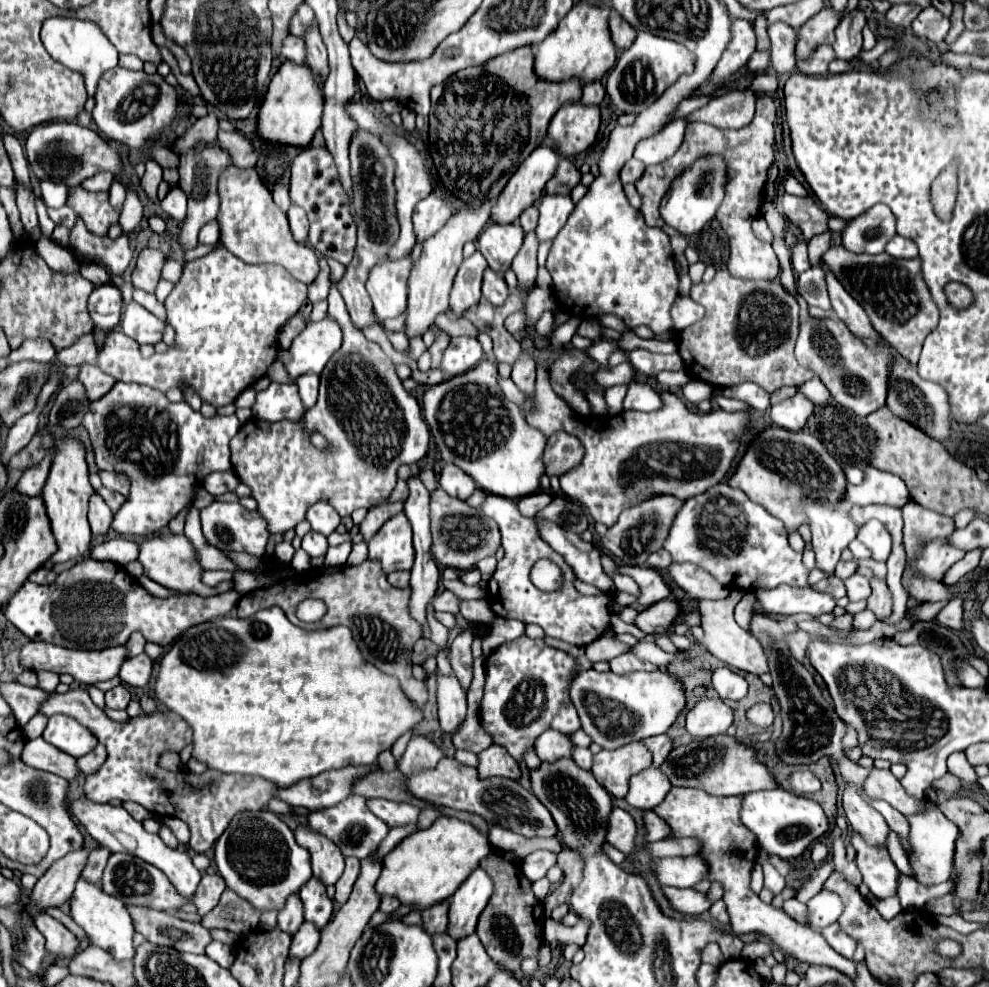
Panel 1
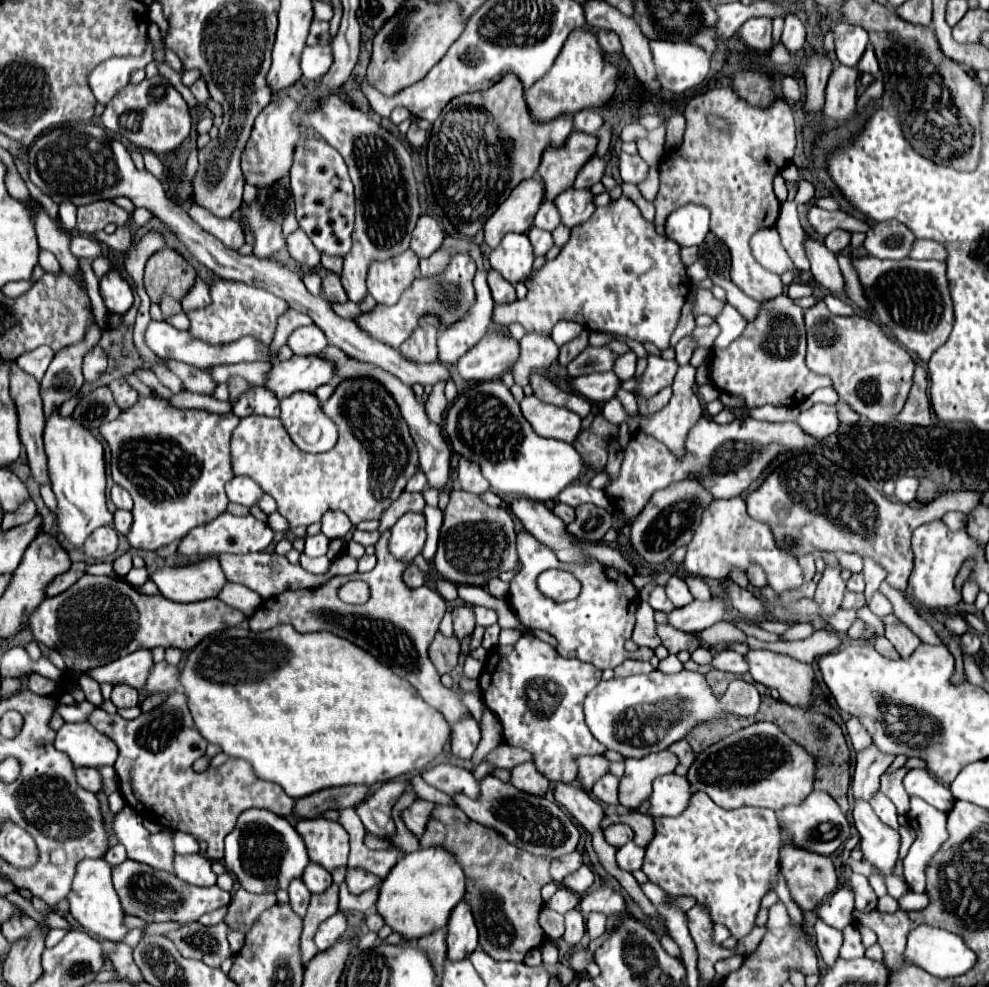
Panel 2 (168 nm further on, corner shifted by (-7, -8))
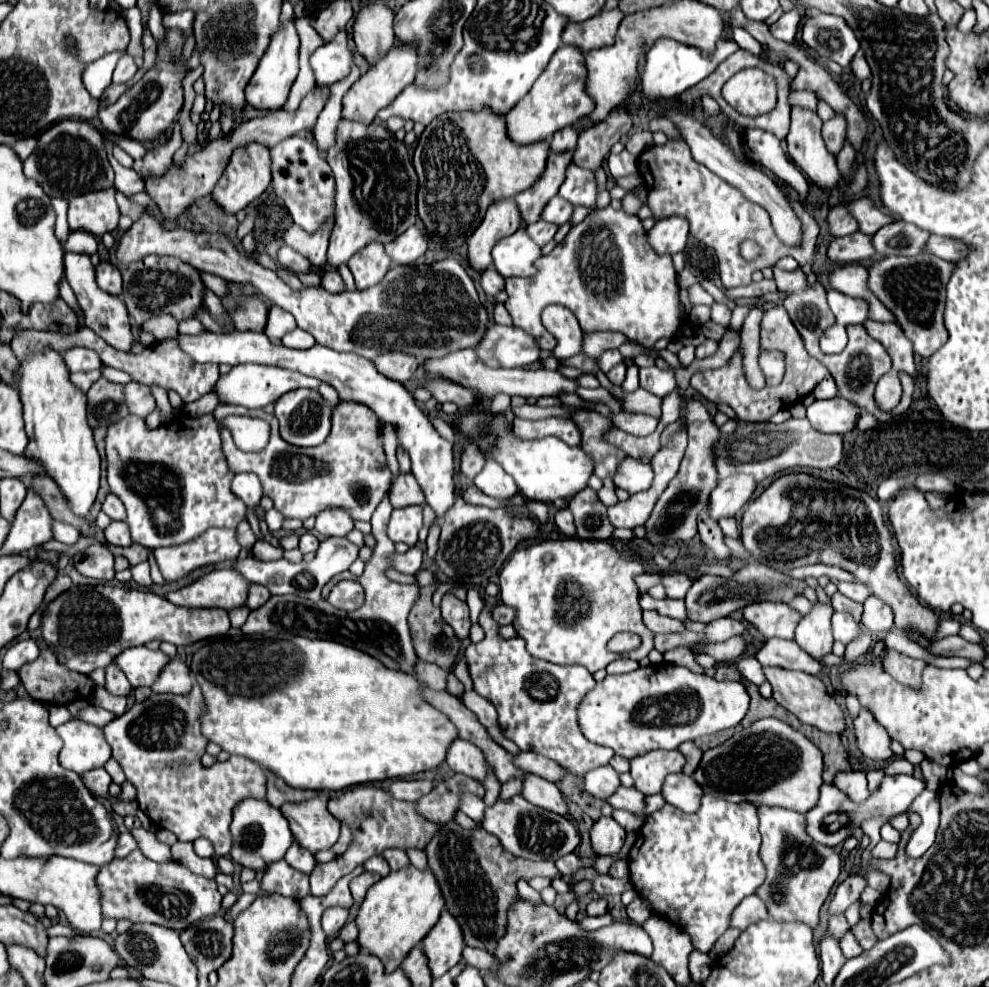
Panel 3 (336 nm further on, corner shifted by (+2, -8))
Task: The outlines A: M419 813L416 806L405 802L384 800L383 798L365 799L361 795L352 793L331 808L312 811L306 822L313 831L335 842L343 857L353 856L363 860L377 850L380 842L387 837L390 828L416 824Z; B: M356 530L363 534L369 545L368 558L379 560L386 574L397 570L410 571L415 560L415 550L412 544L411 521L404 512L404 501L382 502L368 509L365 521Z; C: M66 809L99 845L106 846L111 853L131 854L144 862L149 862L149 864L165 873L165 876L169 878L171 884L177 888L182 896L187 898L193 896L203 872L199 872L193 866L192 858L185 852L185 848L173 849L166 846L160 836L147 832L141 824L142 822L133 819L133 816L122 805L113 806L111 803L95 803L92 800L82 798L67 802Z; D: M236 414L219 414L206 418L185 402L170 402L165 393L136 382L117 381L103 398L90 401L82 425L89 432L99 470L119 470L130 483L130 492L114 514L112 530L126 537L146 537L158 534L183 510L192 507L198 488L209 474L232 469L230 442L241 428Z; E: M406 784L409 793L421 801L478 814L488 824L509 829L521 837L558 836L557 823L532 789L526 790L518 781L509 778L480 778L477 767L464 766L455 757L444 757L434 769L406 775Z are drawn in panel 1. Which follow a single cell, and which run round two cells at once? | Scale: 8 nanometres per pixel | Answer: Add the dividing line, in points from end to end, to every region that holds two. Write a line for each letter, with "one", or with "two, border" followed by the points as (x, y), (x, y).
A: two, border (368, 799), (366, 801), (367, 806), (390, 827)
B: two, border (403, 511), (401, 510), (393, 515), (372, 536), (368, 543)
C: one
D: one
E: one

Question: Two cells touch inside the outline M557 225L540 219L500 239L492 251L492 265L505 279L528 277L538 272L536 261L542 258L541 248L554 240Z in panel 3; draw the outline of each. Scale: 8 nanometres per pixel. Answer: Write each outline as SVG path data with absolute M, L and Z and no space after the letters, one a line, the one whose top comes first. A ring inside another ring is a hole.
M540 219L538 222L534 222L531 225L524 225L527 234L532 238L532 241L536 242L536 245L544 247L545 244L554 240L553 236L558 230L557 225L552 225L551 222L543 221Z
M523 224L514 234L496 243L492 251L492 265L505 279L535 275L538 272L536 261L542 258L541 248L529 237Z

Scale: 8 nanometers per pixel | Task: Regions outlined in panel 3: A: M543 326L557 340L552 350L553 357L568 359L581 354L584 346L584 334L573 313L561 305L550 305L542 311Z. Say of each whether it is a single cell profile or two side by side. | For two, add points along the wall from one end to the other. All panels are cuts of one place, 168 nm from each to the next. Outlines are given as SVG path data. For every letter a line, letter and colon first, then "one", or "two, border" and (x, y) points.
A: one

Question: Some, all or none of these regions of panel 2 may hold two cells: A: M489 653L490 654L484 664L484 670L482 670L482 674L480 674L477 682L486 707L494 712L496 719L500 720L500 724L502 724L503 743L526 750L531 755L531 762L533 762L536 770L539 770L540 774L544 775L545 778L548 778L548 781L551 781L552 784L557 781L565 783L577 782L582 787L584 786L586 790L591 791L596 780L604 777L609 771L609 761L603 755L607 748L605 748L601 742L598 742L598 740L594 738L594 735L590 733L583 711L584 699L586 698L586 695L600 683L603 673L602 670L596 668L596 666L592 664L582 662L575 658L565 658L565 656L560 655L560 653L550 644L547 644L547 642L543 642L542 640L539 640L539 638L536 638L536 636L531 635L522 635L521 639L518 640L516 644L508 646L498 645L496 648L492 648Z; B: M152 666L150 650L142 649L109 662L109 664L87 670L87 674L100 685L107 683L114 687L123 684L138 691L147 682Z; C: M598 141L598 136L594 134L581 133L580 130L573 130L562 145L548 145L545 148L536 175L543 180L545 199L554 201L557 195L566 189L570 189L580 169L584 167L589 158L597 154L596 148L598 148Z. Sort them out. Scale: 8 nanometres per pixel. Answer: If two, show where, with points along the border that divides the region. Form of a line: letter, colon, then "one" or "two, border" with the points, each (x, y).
A: two, border (602, 755), (580, 754), (574, 760), (576, 781)
B: one
C: one

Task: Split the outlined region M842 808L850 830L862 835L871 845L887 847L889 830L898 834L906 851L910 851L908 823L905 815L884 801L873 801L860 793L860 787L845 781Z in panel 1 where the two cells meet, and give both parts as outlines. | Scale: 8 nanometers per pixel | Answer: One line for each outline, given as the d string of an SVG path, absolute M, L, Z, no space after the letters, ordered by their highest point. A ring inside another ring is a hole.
M845 781L842 797L842 808L845 810L850 830L861 834L871 845L887 847L886 838L890 826L886 825L883 816L870 806L866 797L861 795L860 787L854 782Z
M866 798L866 800L870 802L870 806L873 807L874 810L877 810L877 812L883 816L884 822L886 825L890 826L890 830L898 834L906 851L910 851L908 841L909 830L905 815L898 812L897 809L887 804L887 802L873 801L870 798Z

